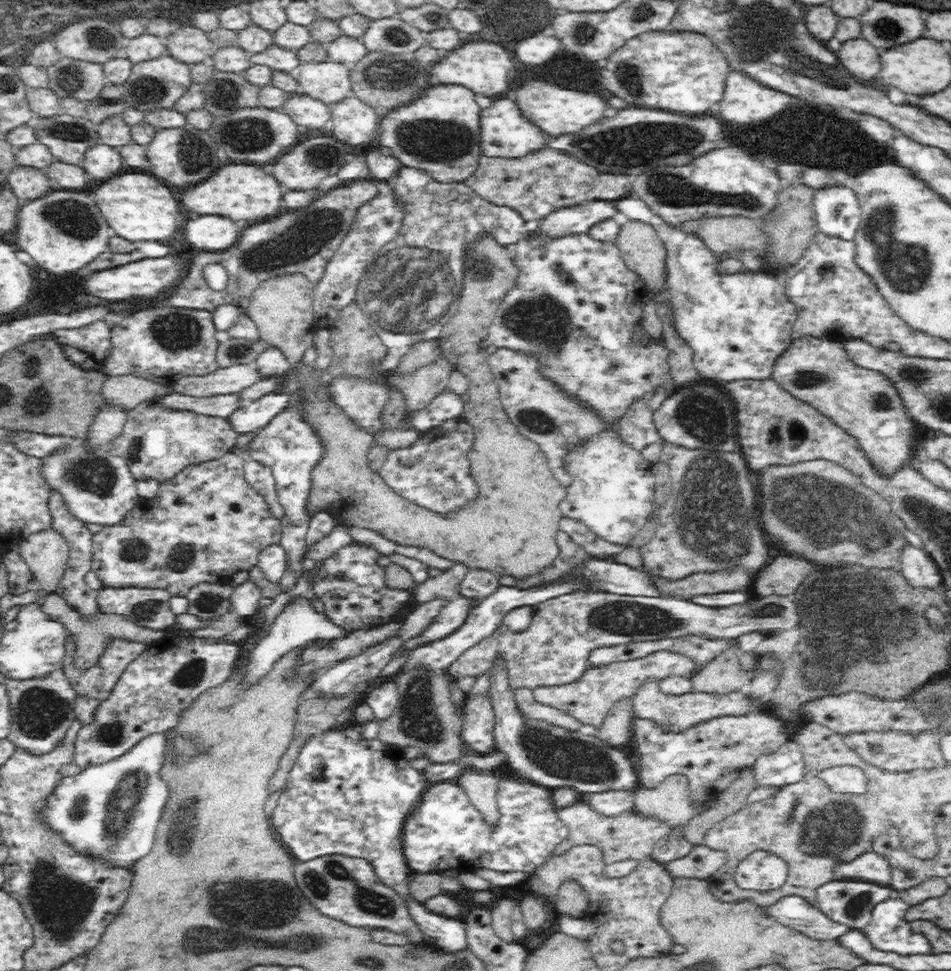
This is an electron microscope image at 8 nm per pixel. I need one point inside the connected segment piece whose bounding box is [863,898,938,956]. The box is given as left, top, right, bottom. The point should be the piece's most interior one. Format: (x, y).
(886, 931)

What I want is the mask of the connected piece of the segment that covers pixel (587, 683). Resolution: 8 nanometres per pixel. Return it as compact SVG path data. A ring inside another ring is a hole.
M660 651L638 660L615 662L603 667L594 666L575 683L562 686L541 686L533 689L533 696L539 703L562 709L580 722L583 728L599 731L611 710L619 702L632 701L642 685L650 681L658 684L668 677L691 678L695 673L690 659L678 653Z

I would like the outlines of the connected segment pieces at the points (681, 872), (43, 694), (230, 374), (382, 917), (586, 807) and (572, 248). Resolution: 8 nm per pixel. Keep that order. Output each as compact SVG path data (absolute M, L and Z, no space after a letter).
M704 844L693 845L692 850L680 858L665 862L665 868L676 879L708 879L725 862L725 854L712 850Z
M63 669L51 672L47 677L24 682L7 682L11 702L11 731L7 736L18 749L30 755L47 755L66 746L67 732L77 720L74 710L76 698L71 679Z
M237 364L226 368L218 367L214 372L202 375L188 375L175 380L174 393L194 398L210 398L236 395L261 378L253 364Z
M330 855L294 865L294 878L302 894L312 902L324 917L328 917L360 929L386 929L400 932L409 930L414 944L434 945L434 940L426 938L412 924L408 909L398 900L392 889L376 881L372 866L360 858Z
M576 802L568 808L556 809L555 814L568 827L569 836L563 840L549 857L555 857L565 853L568 849L580 845L599 846L605 850L605 863L615 863L618 861L635 858L643 860L653 854L655 844L668 834L672 827L665 825L664 822L653 821L636 810L621 814L619 817L609 817L596 812L589 804Z
M587 232L551 241L550 239L542 239L541 241L536 239L535 241L530 241L525 246L520 246L513 262L517 270L515 282L513 283L513 287L505 293L502 301L499 301L498 312L495 314L493 323L488 329L487 340L491 344L497 346L498 349L535 350L537 354L541 354L547 361L547 376L554 382L559 382L560 386L569 390L570 394L575 394L578 398L589 402L589 405L594 410L597 410L605 420L614 420L614 418L622 416L632 405L638 404L644 396L651 393L656 386L662 384L662 382L669 381L667 376L668 365L666 365L666 351L660 345L662 342L652 340L653 345L651 347L642 347L641 349L636 349L636 347L630 347L628 345L630 334L632 334L632 326L640 321L643 306L649 293L641 276L626 266L615 244L592 240Z

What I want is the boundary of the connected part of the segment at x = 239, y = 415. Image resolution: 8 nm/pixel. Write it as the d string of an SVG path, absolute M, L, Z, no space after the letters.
M268 393L248 404L240 404L227 416L230 427L239 435L248 435L264 428L288 402L286 393Z

